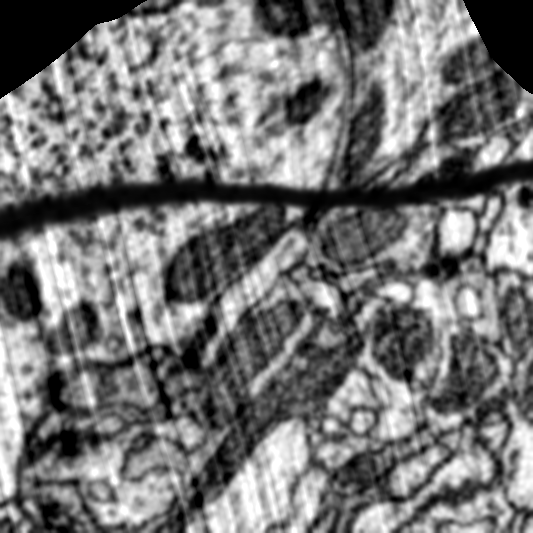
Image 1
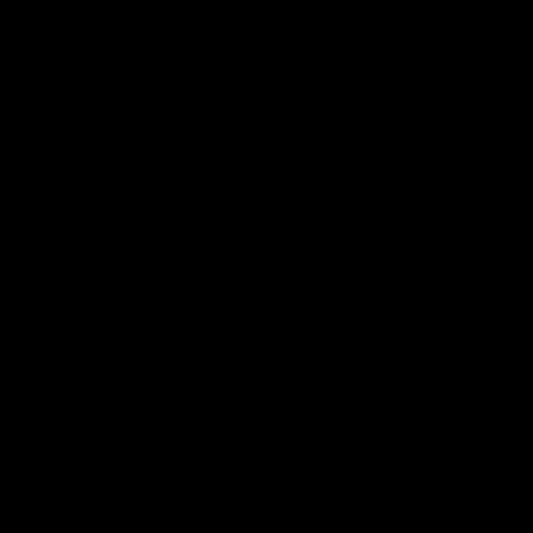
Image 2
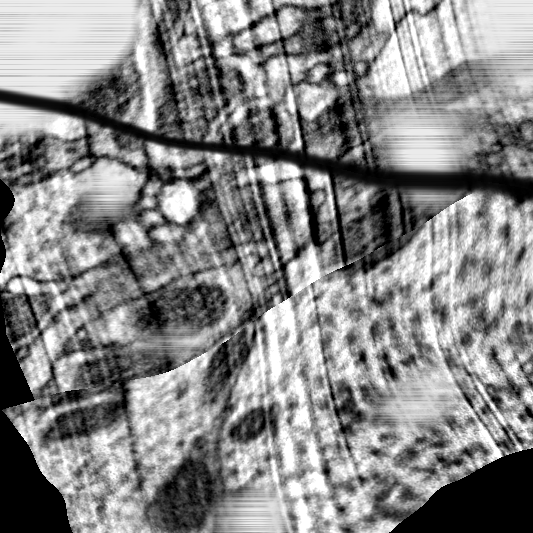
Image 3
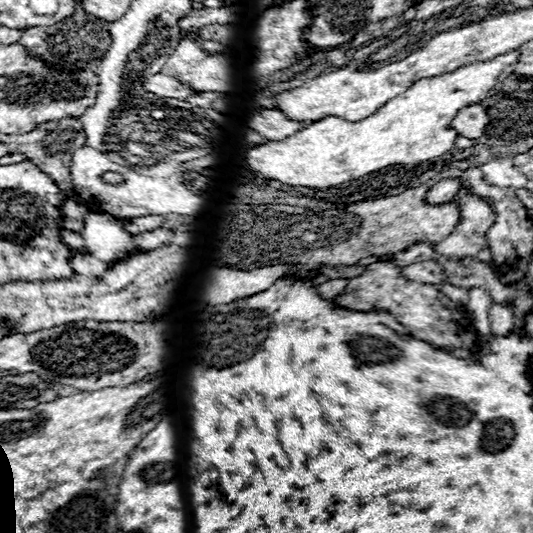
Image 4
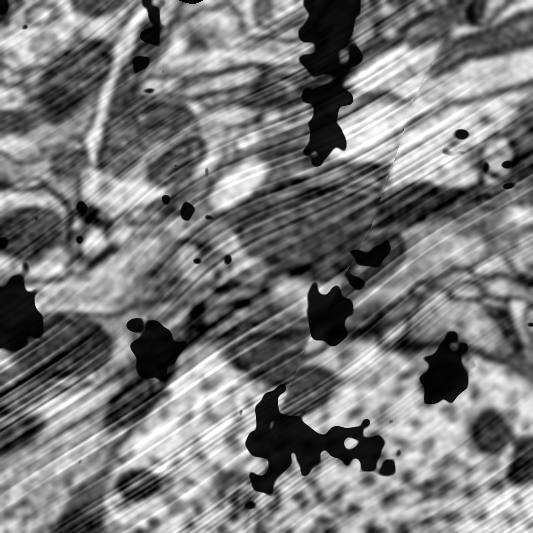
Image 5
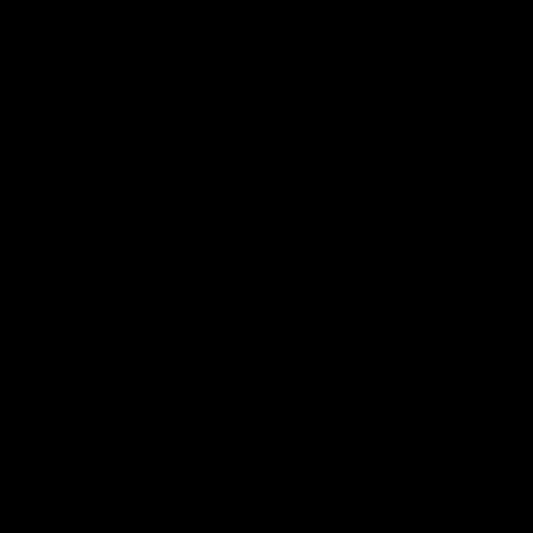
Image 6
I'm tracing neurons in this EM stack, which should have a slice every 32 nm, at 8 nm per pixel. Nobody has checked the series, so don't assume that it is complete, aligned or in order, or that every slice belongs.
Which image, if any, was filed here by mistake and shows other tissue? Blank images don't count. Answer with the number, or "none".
none

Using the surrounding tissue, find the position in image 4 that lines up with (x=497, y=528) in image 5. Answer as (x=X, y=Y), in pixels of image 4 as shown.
(x=465, y=497)

